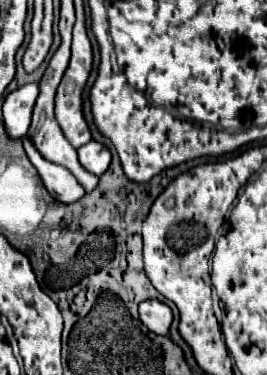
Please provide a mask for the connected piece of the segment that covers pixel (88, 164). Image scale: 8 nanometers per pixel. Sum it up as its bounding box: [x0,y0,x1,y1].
[78,140,112,176]

